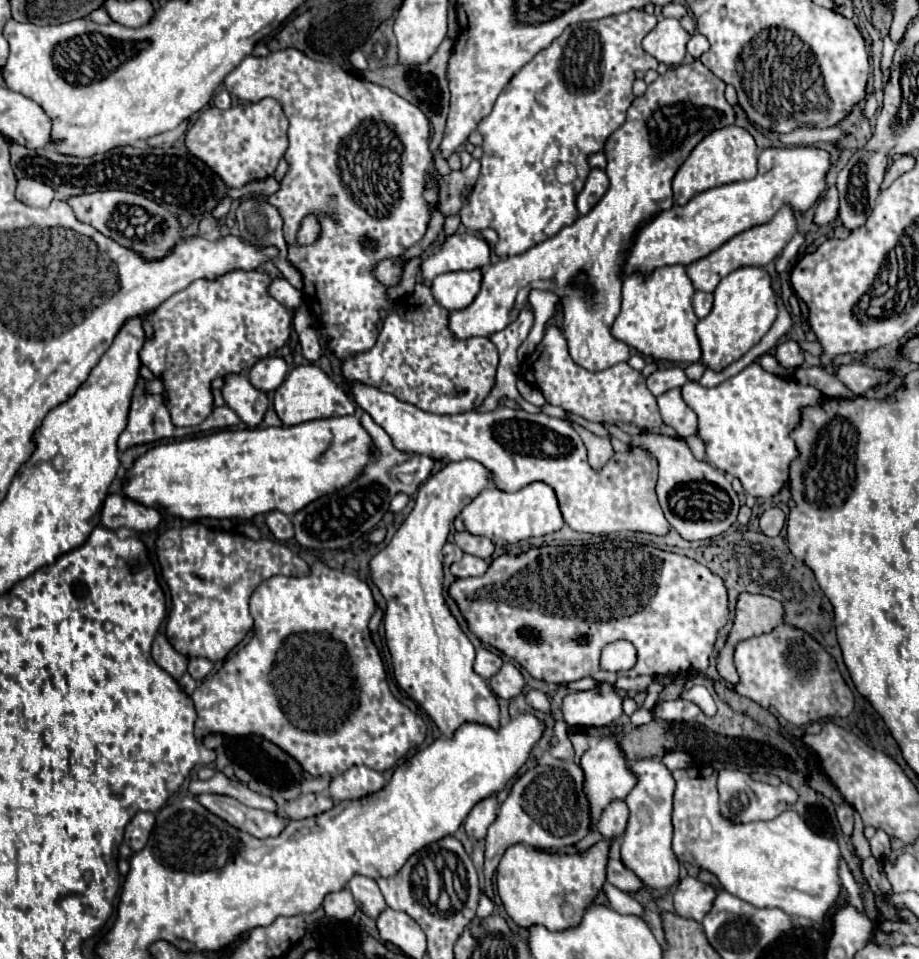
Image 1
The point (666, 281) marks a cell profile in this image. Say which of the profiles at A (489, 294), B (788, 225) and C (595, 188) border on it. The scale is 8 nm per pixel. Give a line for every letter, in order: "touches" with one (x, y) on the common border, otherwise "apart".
A: touches (616, 318)
B: touches (690, 279)
C: apart

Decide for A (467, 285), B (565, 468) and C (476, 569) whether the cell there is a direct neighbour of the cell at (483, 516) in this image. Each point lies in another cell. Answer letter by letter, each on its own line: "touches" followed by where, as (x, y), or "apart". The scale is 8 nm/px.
A: apart
B: touches (531, 483)
C: apart

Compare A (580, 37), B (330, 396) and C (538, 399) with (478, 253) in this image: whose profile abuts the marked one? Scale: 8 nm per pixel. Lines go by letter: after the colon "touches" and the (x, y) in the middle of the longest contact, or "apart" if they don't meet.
A: touches (471, 232)
B: apart
C: apart

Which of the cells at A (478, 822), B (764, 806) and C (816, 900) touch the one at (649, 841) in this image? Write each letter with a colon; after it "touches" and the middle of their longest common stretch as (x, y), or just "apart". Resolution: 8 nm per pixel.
A: apart
B: apart
C: touches (671, 819)

